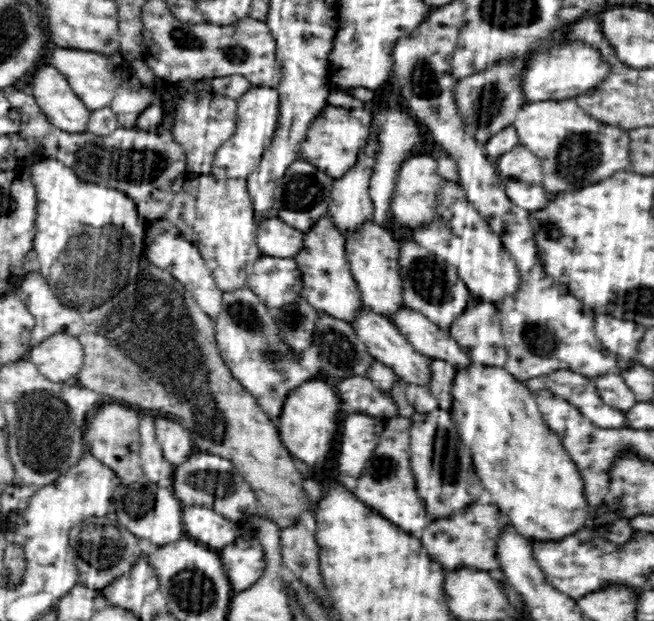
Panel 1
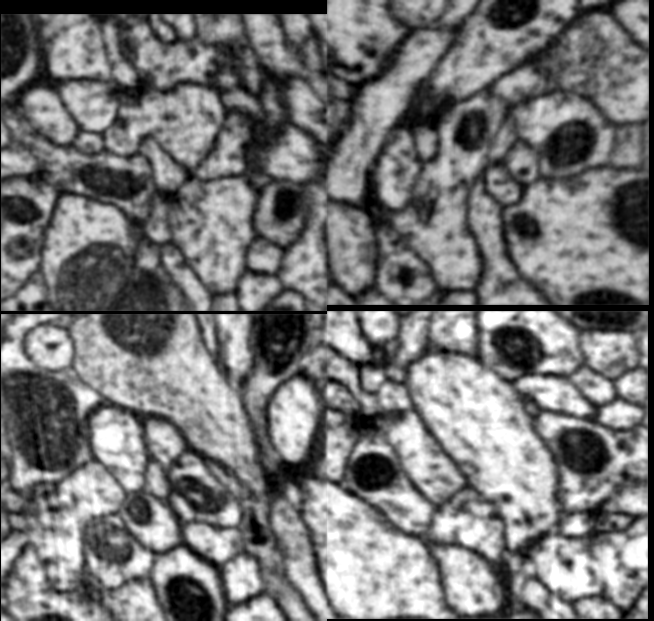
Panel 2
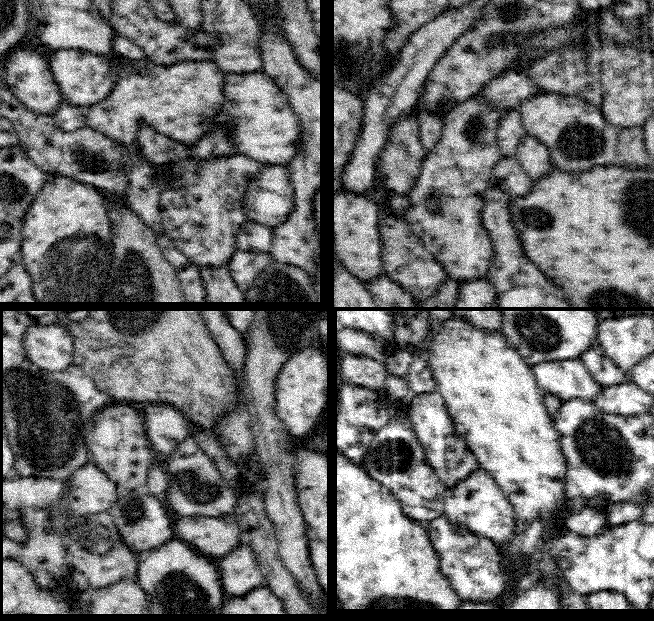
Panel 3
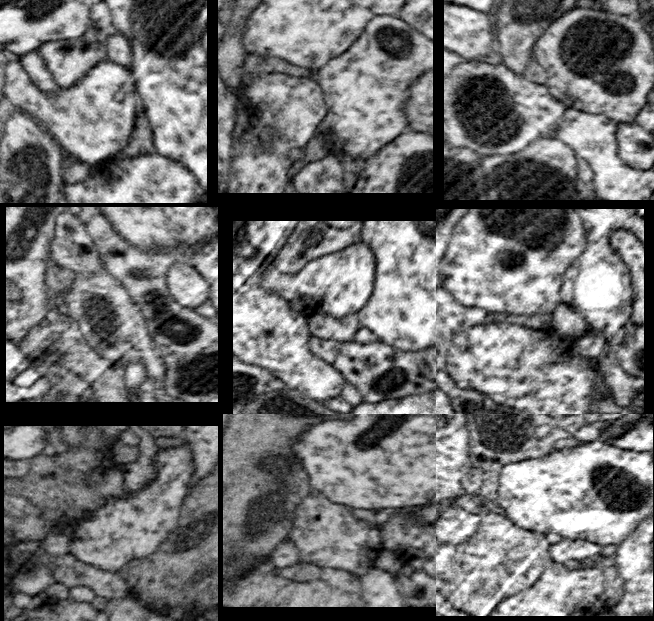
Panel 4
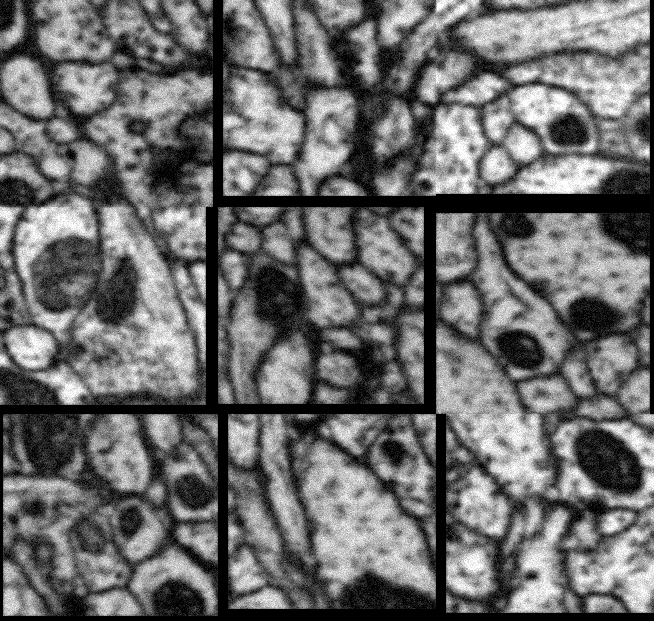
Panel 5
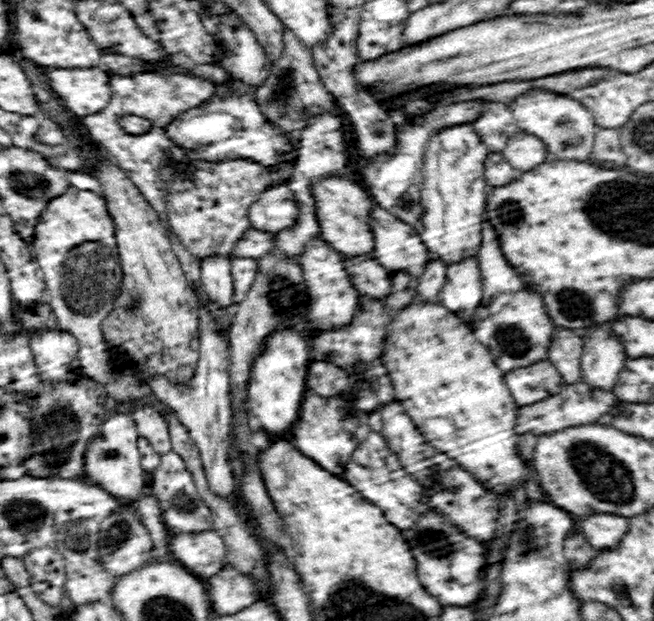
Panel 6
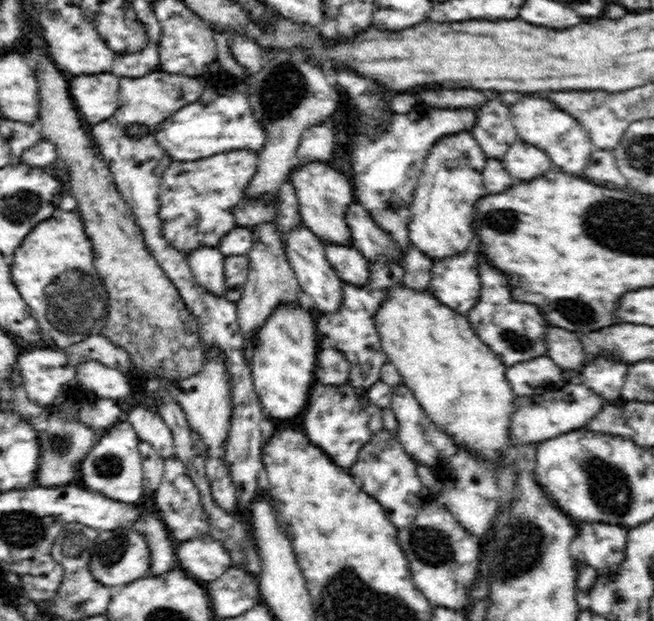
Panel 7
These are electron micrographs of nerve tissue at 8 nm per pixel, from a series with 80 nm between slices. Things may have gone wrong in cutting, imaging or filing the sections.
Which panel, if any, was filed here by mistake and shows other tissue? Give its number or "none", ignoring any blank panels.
4

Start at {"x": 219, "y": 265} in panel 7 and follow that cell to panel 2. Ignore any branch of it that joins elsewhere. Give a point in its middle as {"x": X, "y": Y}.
{"x": 233, "y": 319}

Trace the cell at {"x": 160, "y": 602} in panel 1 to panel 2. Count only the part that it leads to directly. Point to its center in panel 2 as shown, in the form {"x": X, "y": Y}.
{"x": 137, "y": 605}

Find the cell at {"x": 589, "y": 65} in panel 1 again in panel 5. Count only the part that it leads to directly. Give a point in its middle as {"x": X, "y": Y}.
{"x": 490, "y": 86}

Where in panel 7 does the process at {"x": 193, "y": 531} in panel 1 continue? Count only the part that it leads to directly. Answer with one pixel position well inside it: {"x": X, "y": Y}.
{"x": 205, "y": 558}

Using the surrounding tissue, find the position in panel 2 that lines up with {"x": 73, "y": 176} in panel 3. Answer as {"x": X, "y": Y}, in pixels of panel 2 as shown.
{"x": 89, "y": 197}

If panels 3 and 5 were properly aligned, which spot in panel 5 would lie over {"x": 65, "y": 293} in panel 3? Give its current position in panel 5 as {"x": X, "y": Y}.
{"x": 60, "y": 293}

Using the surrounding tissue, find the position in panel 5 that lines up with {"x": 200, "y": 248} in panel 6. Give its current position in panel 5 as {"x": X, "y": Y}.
{"x": 182, "y": 245}

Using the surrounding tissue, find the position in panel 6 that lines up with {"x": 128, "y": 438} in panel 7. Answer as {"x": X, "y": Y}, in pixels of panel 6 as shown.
{"x": 125, "y": 430}

